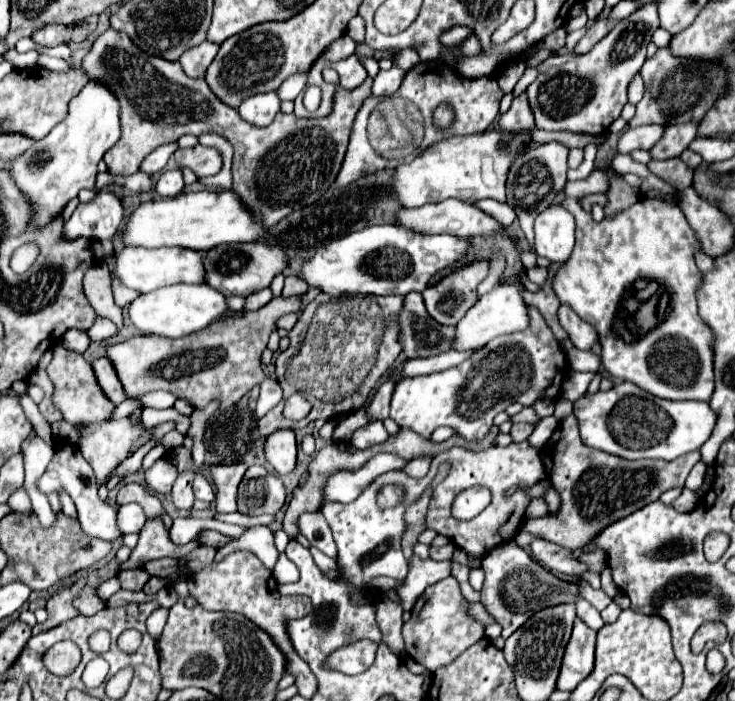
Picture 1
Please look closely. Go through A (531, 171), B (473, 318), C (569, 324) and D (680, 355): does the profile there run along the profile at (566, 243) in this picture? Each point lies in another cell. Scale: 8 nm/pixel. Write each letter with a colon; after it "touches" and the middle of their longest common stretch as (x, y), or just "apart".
A: touches (536, 217)
B: apart
C: apart
D: touches (575, 231)

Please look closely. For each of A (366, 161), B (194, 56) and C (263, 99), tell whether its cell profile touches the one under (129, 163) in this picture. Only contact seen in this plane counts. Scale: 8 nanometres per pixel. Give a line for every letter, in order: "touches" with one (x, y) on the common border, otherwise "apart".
A: touches (349, 139)
B: touches (186, 74)
C: touches (255, 124)

